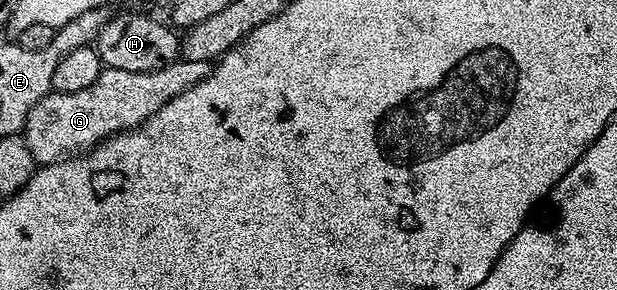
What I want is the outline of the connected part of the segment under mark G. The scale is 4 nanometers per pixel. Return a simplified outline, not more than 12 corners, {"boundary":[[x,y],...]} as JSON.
{"boundary":[[207,61],[101,68],[49,91],[22,136],[53,165],[125,129],[208,76]]}

